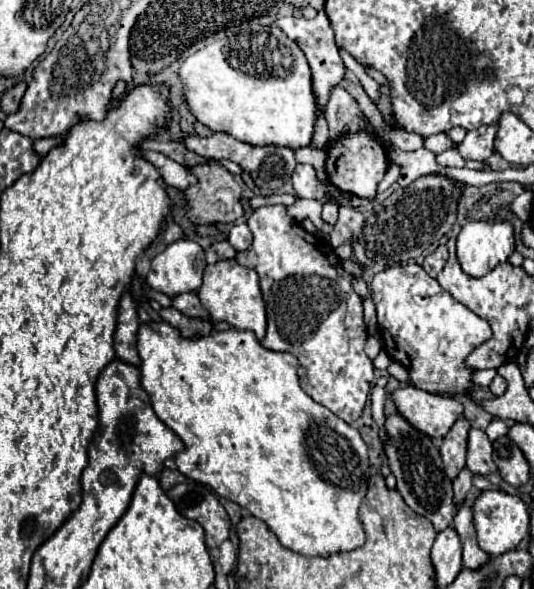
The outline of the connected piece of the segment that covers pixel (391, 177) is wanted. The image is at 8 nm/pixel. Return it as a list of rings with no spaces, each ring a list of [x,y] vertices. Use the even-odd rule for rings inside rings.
[[[392,164],[392,170],[386,172],[384,180],[382,180],[380,186],[378,186],[378,194],[382,194],[384,190],[388,190],[388,188],[398,180],[398,176],[400,176],[400,166],[398,166],[398,164]]]

